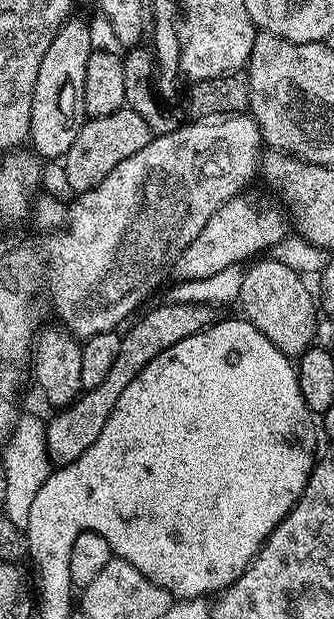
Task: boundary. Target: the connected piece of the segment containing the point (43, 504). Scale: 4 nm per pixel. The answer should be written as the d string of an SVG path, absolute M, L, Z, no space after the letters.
M216 320L208 329L189 335L173 347L161 351L161 355L157 355L157 359L147 364L137 379L125 387L121 399L117 399L117 407L113 407L113 415L109 415L93 447L89 447L81 459L73 459L73 463L56 468L45 479L45 483L41 483L41 491L37 491L33 508L29 510L29 527L25 531L27 557L37 568L62 570L66 567L73 539L82 533L101 535L101 539L109 543L114 556L133 563L141 575L169 591L175 599L203 599L208 596L206 593L222 594L227 586L232 585L251 566L269 534L285 520L305 491L311 468L317 460L317 421L301 396L299 375L292 358L286 357L276 345L269 343L269 339L265 339L265 335L261 335L261 331L257 331L257 327L253 327L250 321L238 320Z

